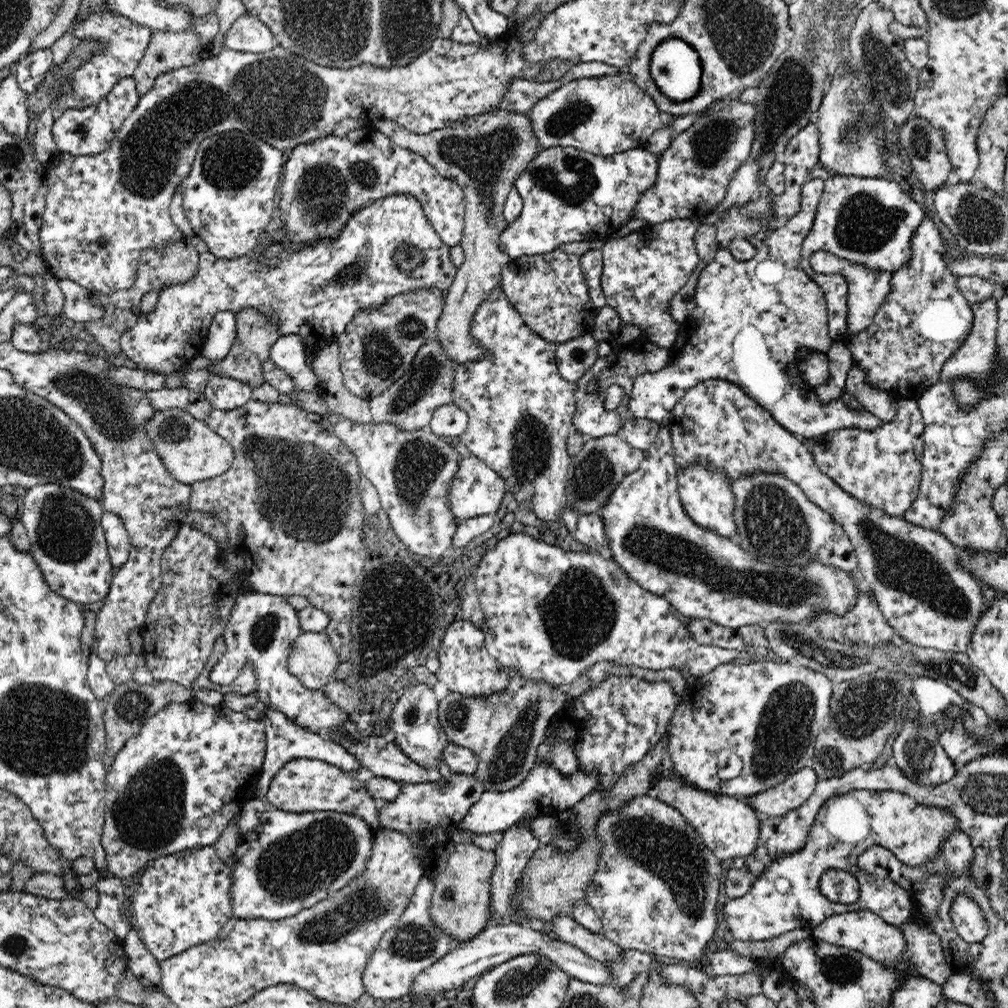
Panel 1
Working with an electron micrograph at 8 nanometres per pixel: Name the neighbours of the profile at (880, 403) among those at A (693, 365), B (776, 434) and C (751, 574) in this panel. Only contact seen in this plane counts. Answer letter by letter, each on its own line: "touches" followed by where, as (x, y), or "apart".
A: touches (873, 415)
B: apart
C: apart

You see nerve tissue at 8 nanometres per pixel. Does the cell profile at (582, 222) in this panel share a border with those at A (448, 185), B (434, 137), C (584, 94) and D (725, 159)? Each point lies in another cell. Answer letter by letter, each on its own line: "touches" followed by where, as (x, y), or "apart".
A: apart
B: touches (499, 242)
C: touches (591, 152)
D: touches (647, 188)

